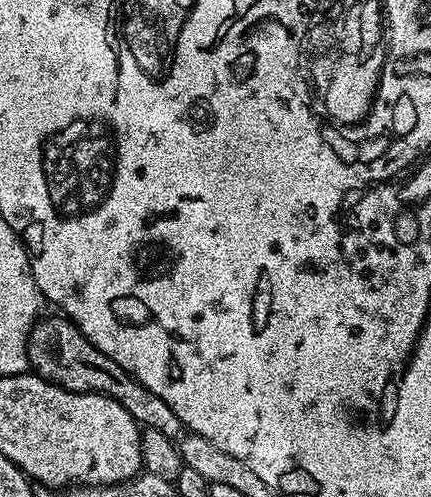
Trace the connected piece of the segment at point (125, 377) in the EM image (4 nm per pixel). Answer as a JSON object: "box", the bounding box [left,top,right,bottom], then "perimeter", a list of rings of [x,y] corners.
{"box":[26,316,183,439],"perimeter":[[[43,316],[34,324],[28,335],[26,354],[30,360],[30,369],[37,376],[73,393],[99,393],[110,397],[116,403],[120,403],[139,426],[155,429],[175,439],[183,436],[182,421],[176,415],[176,411],[172,411],[172,407],[168,407],[168,403],[160,399],[160,395],[152,395],[152,391],[148,391],[144,383],[126,373],[124,367],[108,359],[104,351],[88,343],[86,336],[71,323],[69,317],[54,316],[58,317]]]}

